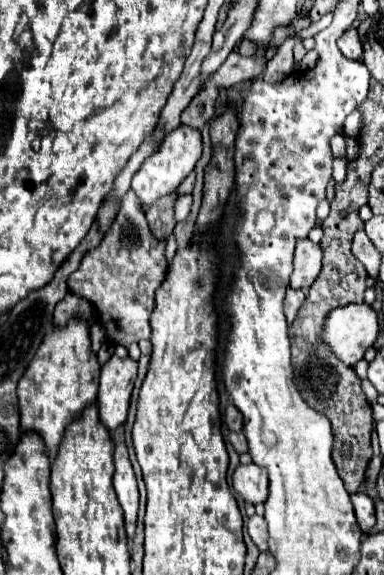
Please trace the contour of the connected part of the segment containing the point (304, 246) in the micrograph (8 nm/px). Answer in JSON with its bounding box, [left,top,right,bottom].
[290,240,321,290]

